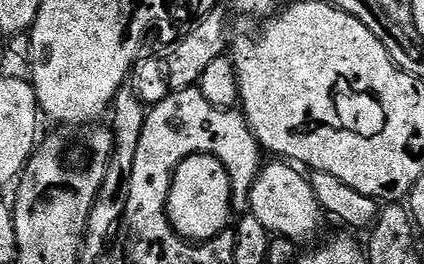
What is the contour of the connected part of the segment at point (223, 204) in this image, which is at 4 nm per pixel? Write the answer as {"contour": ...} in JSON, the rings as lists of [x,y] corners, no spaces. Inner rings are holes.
{"contour":[[[189,155],[171,179],[167,216],[174,231],[187,242],[207,242],[228,230],[233,200],[233,177],[223,163],[213,155]]]}

